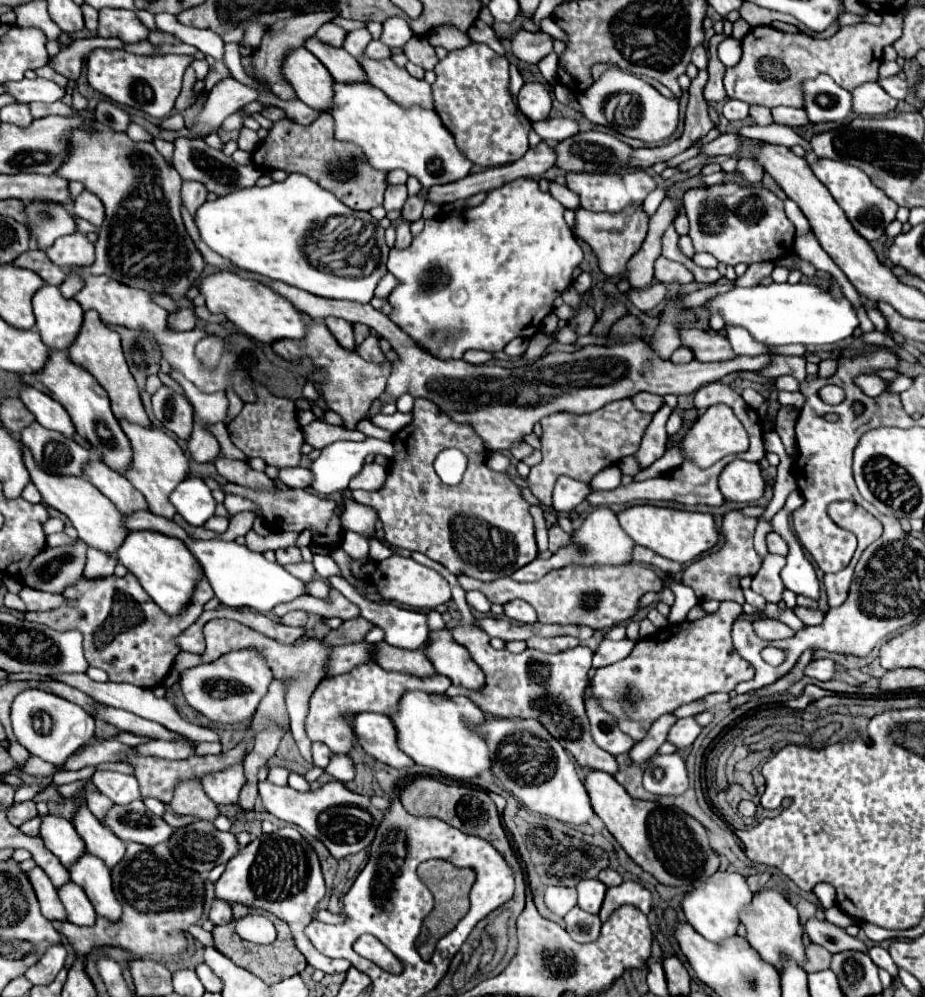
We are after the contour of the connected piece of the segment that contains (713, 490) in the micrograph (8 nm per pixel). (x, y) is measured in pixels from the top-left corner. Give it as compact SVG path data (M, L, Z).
M732 455L724 457L709 468L699 468L697 464L691 464L689 460L683 462L677 470L667 472L659 478L649 478L643 482L631 482L629 486L619 486L615 490L599 490L589 494L589 502L593 506L611 506L611 504L627 504L633 500L671 500L671 502L679 502L679 504L687 504L687 506L721 506L725 502L723 494L717 488L717 478L721 474L721 470L732 461Z

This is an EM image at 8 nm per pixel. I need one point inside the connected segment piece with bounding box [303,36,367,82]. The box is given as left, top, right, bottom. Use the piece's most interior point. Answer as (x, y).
(344, 68)

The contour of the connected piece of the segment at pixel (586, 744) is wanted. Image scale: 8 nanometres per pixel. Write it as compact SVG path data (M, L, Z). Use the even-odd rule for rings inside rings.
M447 570L443 578L451 584L453 600L461 612L461 622L455 626L455 640L469 650L473 662L477 662L485 674L485 686L481 690L473 692L451 685L445 694L449 697L461 695L471 698L485 714L495 718L537 718L553 734L553 738L557 738L561 746L575 756L581 766L617 774L617 760L611 754L605 754L605 750L601 750L591 738L589 718L583 704L583 690L589 684L587 672L591 668L593 652L585 646L577 646L561 654L545 654L529 648L521 654L495 650L489 644L489 636L477 626L477 618L465 600L465 590L457 584L457 576Z

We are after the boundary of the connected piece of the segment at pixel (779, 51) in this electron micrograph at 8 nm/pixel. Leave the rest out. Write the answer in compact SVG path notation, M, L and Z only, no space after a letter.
M905 8L895 14L885 14L879 26L855 24L843 26L833 38L819 40L805 34L785 34L771 26L751 28L743 38L743 58L737 66L725 72L725 90L729 98L767 108L793 106L801 108L801 84L805 78L819 74L831 76L841 88L853 90L865 82L877 82L883 62L883 48L893 44L903 34Z

